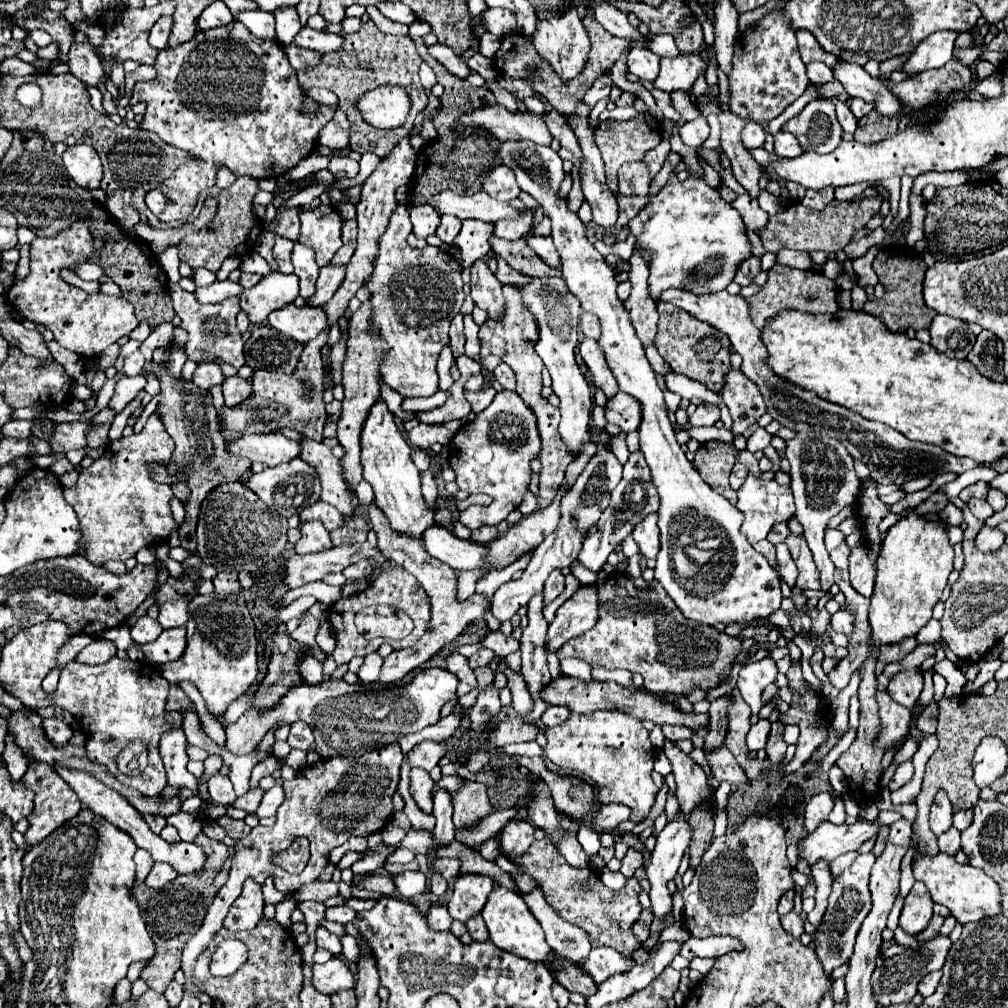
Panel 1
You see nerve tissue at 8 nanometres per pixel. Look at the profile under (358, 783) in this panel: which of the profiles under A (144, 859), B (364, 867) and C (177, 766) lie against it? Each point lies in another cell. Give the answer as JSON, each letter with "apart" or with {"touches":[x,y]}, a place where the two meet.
{"A":"apart","B":"apart","C":"apart"}

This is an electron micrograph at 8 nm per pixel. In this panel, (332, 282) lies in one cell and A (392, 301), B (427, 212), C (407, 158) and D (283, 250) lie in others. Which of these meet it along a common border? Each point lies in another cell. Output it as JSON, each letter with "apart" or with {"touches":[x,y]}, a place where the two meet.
{"A":"apart","B":"apart","C":{"touches":[337,288]},"D":"apart"}

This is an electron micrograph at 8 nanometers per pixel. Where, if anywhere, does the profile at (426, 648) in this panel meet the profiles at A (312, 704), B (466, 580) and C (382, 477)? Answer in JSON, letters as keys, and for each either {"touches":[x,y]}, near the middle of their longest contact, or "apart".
{"A":{"touches":[390,684]},"B":{"touches":[457,588]},"C":{"touches":[390,525]}}

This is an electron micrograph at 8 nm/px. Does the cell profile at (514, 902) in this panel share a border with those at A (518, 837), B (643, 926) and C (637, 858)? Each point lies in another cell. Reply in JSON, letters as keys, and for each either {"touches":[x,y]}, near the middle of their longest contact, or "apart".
{"A":"apart","B":"apart","C":"apart"}

